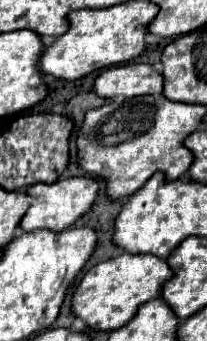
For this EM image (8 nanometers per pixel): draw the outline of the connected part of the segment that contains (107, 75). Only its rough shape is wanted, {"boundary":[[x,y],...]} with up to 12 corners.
{"boundary":[[128,62],[100,72],[100,98],[160,94],[164,80],[148,64]]}

